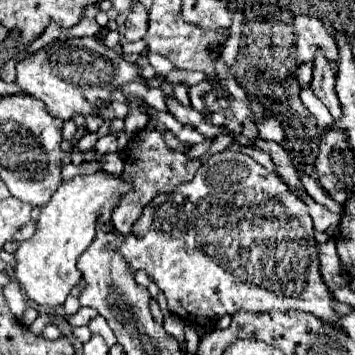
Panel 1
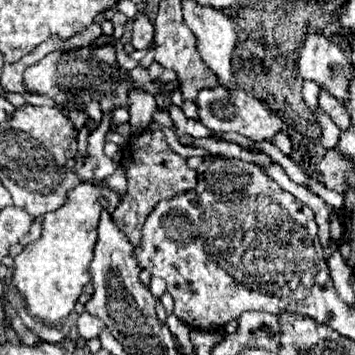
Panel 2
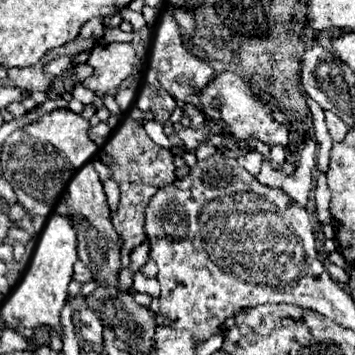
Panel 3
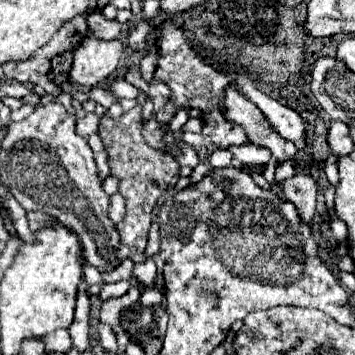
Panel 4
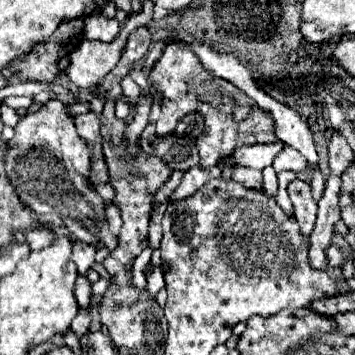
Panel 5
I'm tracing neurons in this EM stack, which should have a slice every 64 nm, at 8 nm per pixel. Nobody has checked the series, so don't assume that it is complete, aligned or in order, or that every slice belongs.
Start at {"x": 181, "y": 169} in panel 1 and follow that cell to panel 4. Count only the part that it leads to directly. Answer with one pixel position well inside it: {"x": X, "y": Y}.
{"x": 144, "y": 175}

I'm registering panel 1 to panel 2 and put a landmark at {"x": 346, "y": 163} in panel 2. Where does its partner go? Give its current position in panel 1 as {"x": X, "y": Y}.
{"x": 342, "y": 158}

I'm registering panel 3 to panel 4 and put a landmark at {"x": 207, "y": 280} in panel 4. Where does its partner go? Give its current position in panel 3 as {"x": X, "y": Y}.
{"x": 202, "y": 278}

